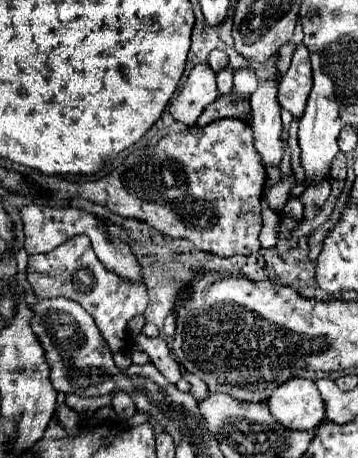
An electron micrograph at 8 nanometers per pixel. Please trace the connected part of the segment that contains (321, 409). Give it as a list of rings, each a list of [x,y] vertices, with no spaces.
[[[293,377],[279,385],[267,401],[271,415],[287,429],[313,431],[325,417],[325,405],[315,381]]]

